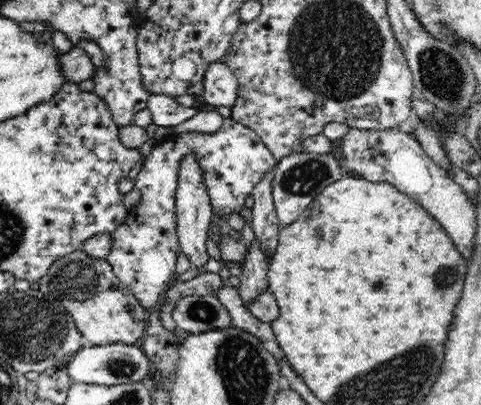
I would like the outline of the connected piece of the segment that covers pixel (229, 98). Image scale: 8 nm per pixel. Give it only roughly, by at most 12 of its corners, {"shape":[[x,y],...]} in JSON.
{"shape":[[223,62],[204,74],[206,103],[231,108],[239,83]]}

